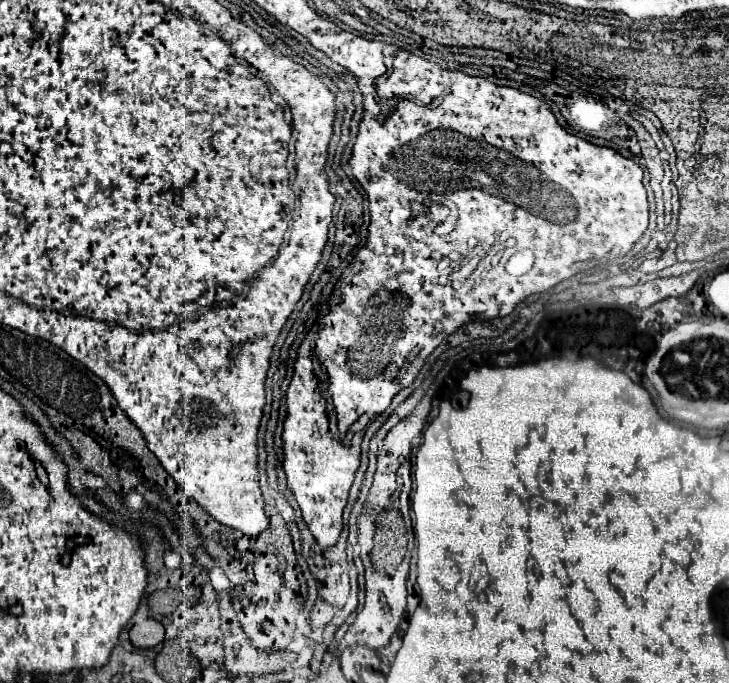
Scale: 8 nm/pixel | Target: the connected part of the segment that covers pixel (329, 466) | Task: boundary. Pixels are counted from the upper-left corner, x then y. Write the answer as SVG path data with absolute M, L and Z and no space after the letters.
M298 349L294 363L294 377L288 387L288 417L284 421L284 473L288 487L300 505L302 517L308 523L312 535L320 547L330 547L338 541L342 531L342 511L348 503L348 493L354 481L354 473L360 467L360 447L346 445L330 431L326 419L326 401L316 385L316 373L312 373L312 349Z

